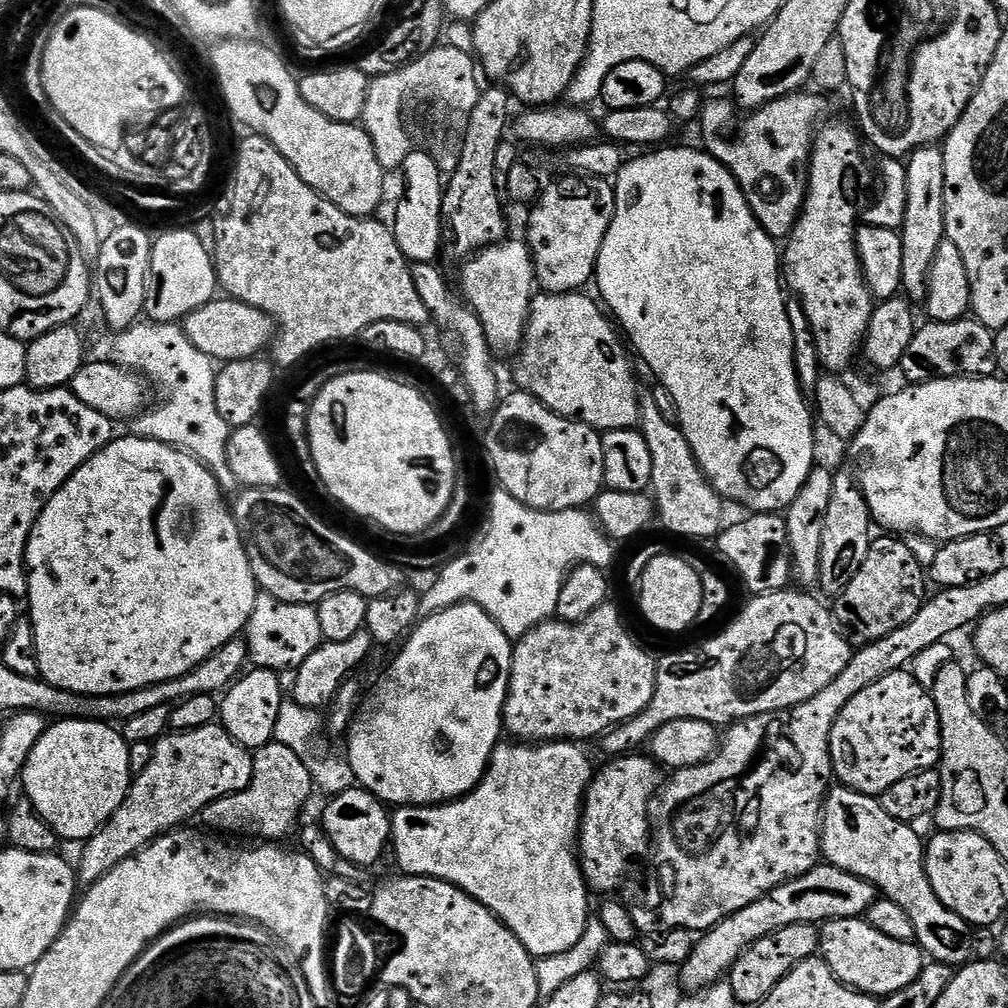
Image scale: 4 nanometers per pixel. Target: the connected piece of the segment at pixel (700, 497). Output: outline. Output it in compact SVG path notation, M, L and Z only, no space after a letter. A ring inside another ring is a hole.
M650 394L641 395L638 430L646 438L646 446L650 446L652 463L650 492L654 497L659 523L661 520L676 536L693 536L696 540L704 540L707 536L719 537L725 501L704 477L704 472L698 466L679 423L666 422L666 418L662 418L662 410L658 410Z

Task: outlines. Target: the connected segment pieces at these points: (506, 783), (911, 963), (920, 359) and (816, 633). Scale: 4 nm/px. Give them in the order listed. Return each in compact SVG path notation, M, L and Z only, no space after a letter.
M501 742L492 752L492 761L484 772L480 784L473 792L467 792L459 800L449 800L446 804L430 804L427 806L400 806L391 813L392 834L391 851L396 851L396 860L400 863L399 871L409 876L429 876L450 882L464 892L468 892L482 906L489 908L508 929L526 946L526 950L534 958L553 956L570 950L588 926L588 896L590 889L584 879L584 870L580 866L578 855L578 837L580 835L580 817L584 815L584 797L594 779L592 760L583 743L580 742Z
M857 918L854 920L829 920L820 928L820 946L819 955L830 966L830 970L842 983L847 984L849 988L855 988L858 992L864 992L867 996L877 998L887 998L893 996L898 990L918 979L922 974L926 963L926 953L919 944L907 940L898 942L898 938L886 938L886 934L874 930L867 919Z
M965 318L954 322L924 322L919 325L910 342L906 346L906 354L902 354L899 371L904 372L905 381L912 384L925 384L927 380L955 380L957 378L992 378L997 375L996 338L993 329L982 326L975 318Z
M792 591L753 595L752 601L737 614L736 621L721 636L706 641L701 648L688 648L685 652L672 652L669 656L659 657L656 690L650 706L642 714L604 733L602 743L608 757L619 758L643 749L640 747L643 744L645 747L652 735L666 726L666 722L705 720L717 726L728 726L748 716L793 708L832 685L852 661L854 648L848 645L849 637L838 627L829 609L827 612L812 596Z

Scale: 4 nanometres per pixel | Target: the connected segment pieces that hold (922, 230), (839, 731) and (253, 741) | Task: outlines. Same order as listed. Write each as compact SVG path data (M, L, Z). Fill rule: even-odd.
M939 147L919 148L907 157L906 218L898 231L902 238L902 292L913 302L928 299L928 275L934 266L934 254L946 239L944 235L944 203L946 202L946 170L944 153Z
M901 670L886 674L878 682L863 688L838 714L832 727L832 771L835 779L845 788L853 788L867 796L879 798L894 782L906 778L915 772L927 768L936 768L940 763L940 747L942 734L940 733L940 719L936 703L931 691L924 688L913 678L911 671Z
M253 667L223 693L218 704L218 720L243 748L260 749L274 740L278 714L286 699L281 677L268 668ZM252 671L252 672L251 672ZM285 692L285 693L284 693ZM224 699L224 700L223 700Z

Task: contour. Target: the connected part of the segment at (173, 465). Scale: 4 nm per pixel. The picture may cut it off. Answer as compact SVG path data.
M127 434L121 438L113 438L112 441L104 447L101 452L95 452L86 463L78 468L65 484L56 491L54 498L50 498L48 505L42 510L42 514L38 518L38 522L34 526L34 530L28 539L28 595L26 603L28 603L27 611L32 617L32 625L34 626L34 638L38 642L38 666L40 667L39 679L44 680L48 684L53 684L55 688L61 688L67 692L77 692L80 696L113 696L114 694L122 694L123 692L133 692L139 688L145 688L151 684L158 682L166 682L170 678L178 678L182 674L186 674L190 670L194 670L206 658L210 658L222 646L226 646L226 642L237 639L247 629L248 619L252 616L254 610L254 602L258 595L258 585L254 578L254 570L250 566L250 558L244 549L244 539L240 537L240 531L236 525L236 520L232 517L232 510L229 501L226 499L226 493L221 488L220 483L216 480L216 475L205 466L201 460L196 460L190 453L182 448L175 448L169 444L162 442L154 442L147 440L135 434Z

